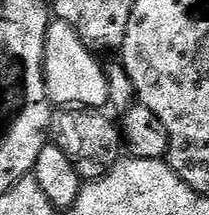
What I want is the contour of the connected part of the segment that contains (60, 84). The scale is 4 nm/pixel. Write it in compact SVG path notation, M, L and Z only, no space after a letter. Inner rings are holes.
M54 19L50 23L45 35L45 89L54 105L101 110L109 104L109 87L102 61L97 61L92 54L90 45L67 22Z

